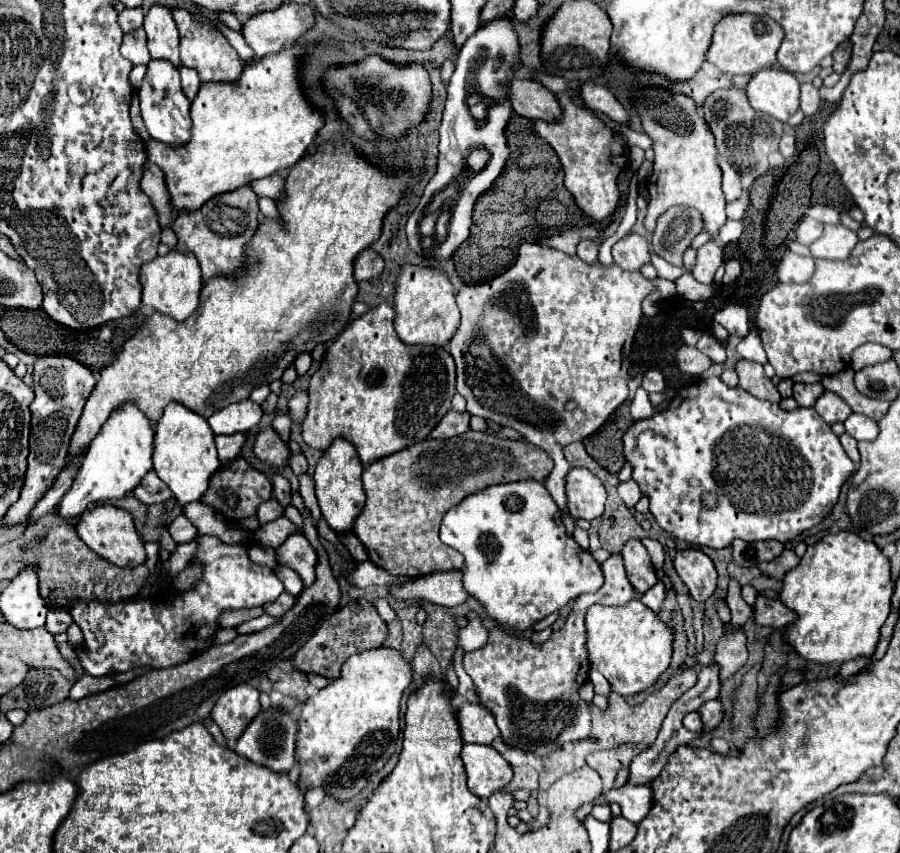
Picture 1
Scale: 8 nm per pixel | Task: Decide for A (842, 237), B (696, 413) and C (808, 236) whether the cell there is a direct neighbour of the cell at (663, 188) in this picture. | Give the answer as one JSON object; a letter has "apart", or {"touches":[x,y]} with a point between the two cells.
{"A":"apart","B":"apart","C":"apart"}

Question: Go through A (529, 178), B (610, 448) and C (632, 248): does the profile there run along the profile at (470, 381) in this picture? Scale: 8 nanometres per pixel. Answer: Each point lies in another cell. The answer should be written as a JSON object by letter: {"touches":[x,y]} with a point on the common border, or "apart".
{"A":{"touches":[507,269]},"B":{"touches":[604,422]},"C":{"touches":[624,269]}}

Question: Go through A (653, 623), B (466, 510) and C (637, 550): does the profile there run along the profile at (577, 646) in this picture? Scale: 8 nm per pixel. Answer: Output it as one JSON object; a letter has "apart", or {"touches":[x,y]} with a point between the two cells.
{"A":{"touches":[585,627]},"B":{"touches":[598,588]},"C":{"touches":[626,575]}}

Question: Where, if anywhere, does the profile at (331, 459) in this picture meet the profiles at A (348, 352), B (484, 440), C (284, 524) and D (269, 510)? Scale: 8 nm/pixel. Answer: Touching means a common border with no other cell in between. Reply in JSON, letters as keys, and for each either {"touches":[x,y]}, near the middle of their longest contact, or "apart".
{"A":{"touches":[350,443]},"B":{"touches":[365,499]},"C":"apart","D":"apart"}

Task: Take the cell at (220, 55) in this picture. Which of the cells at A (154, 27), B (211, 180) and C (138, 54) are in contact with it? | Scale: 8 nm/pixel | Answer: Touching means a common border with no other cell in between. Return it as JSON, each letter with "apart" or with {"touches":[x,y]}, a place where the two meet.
{"A":{"touches":[179,36]},"B":{"touches":[226,81]},"C":"apart"}

